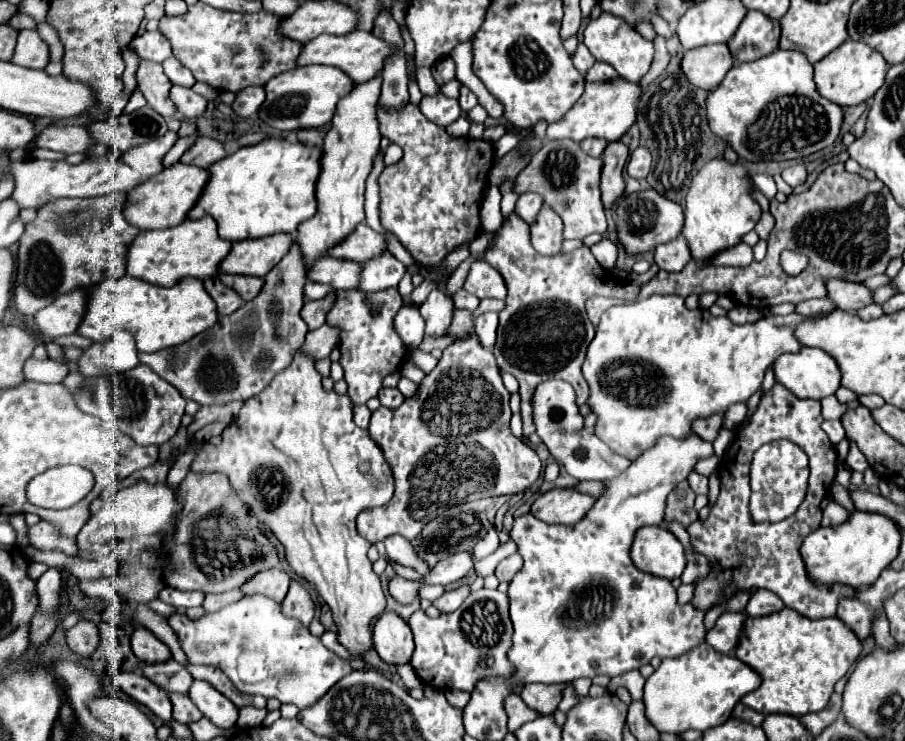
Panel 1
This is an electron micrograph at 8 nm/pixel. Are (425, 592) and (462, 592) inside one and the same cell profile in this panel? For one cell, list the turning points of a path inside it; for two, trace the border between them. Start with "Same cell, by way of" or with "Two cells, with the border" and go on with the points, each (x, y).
Two cells, with the border (433, 602), (436, 599), (442, 597), (447, 588)

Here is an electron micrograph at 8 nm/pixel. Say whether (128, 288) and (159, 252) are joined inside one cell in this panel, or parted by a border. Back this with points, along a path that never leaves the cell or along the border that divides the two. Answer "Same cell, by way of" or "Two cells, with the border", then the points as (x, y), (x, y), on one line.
Two cells, with the border (127, 274), (133, 278), (143, 279), (145, 282), (167, 288), (177, 285), (186, 277), (195, 277), (196, 279), (203, 280)

